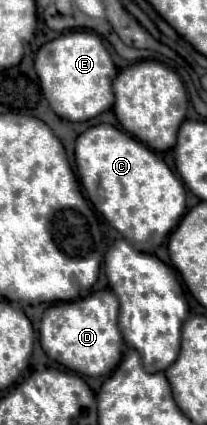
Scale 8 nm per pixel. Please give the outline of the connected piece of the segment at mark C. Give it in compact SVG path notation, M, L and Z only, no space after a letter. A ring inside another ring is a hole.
M112 124L92 126L78 136L76 166L82 188L86 190L94 208L102 212L104 218L110 222L110 226L114 226L126 240L132 240L136 246L144 250L156 250L162 242L166 242L166 238L172 234L172 230L178 226L180 218L186 212L184 184L174 176L168 164L160 156L156 156L150 148L132 138L128 132L122 132Z

